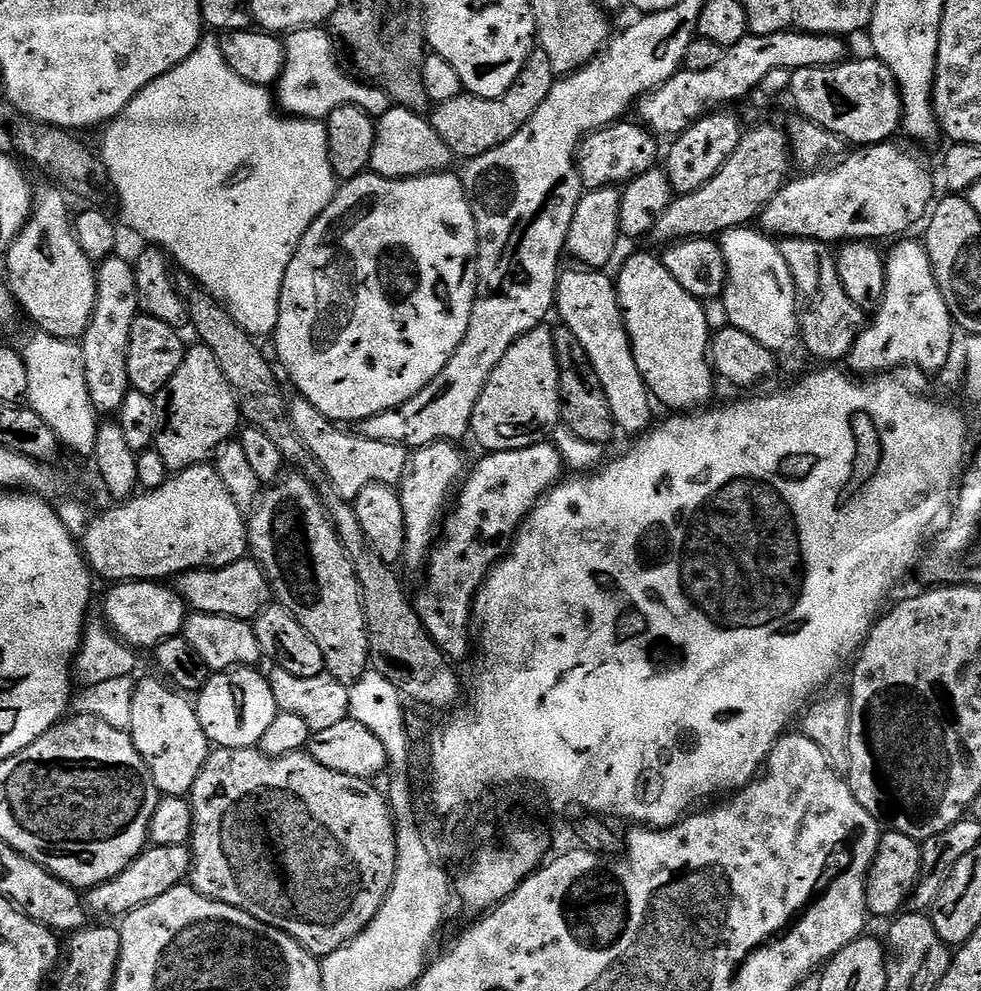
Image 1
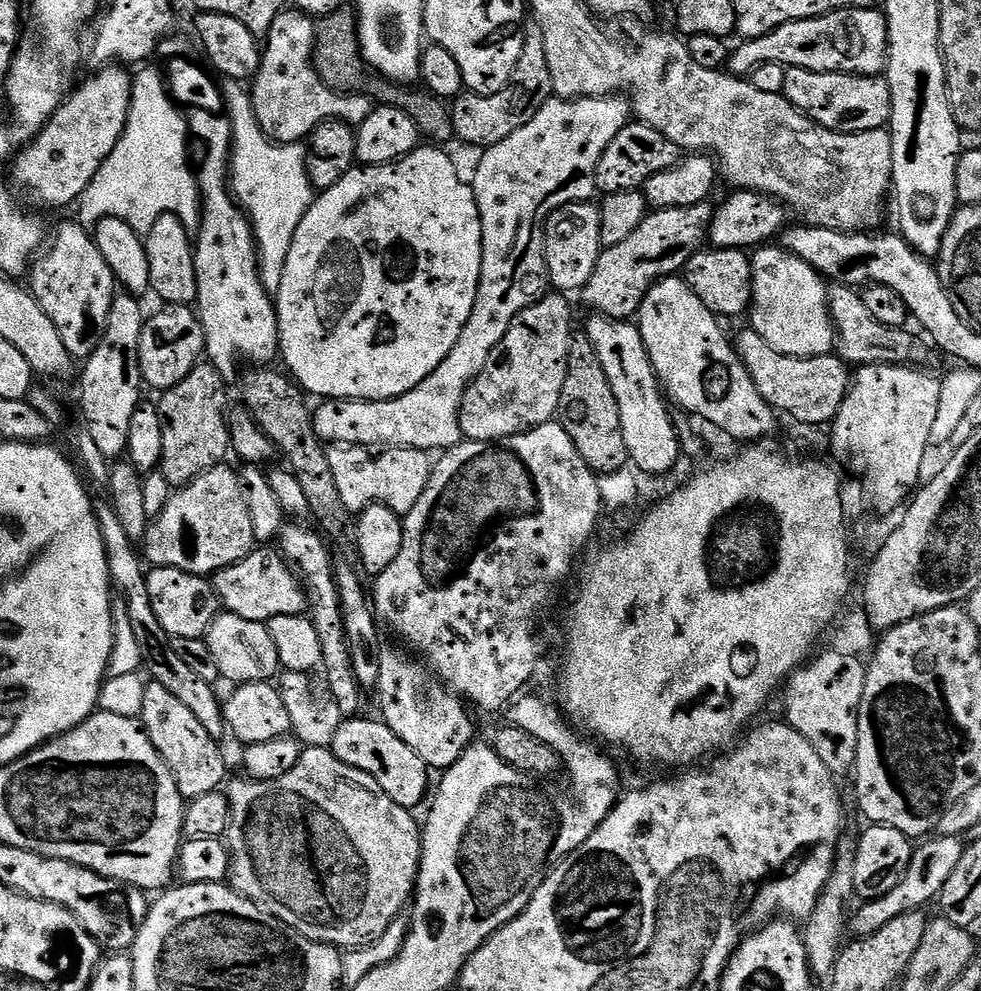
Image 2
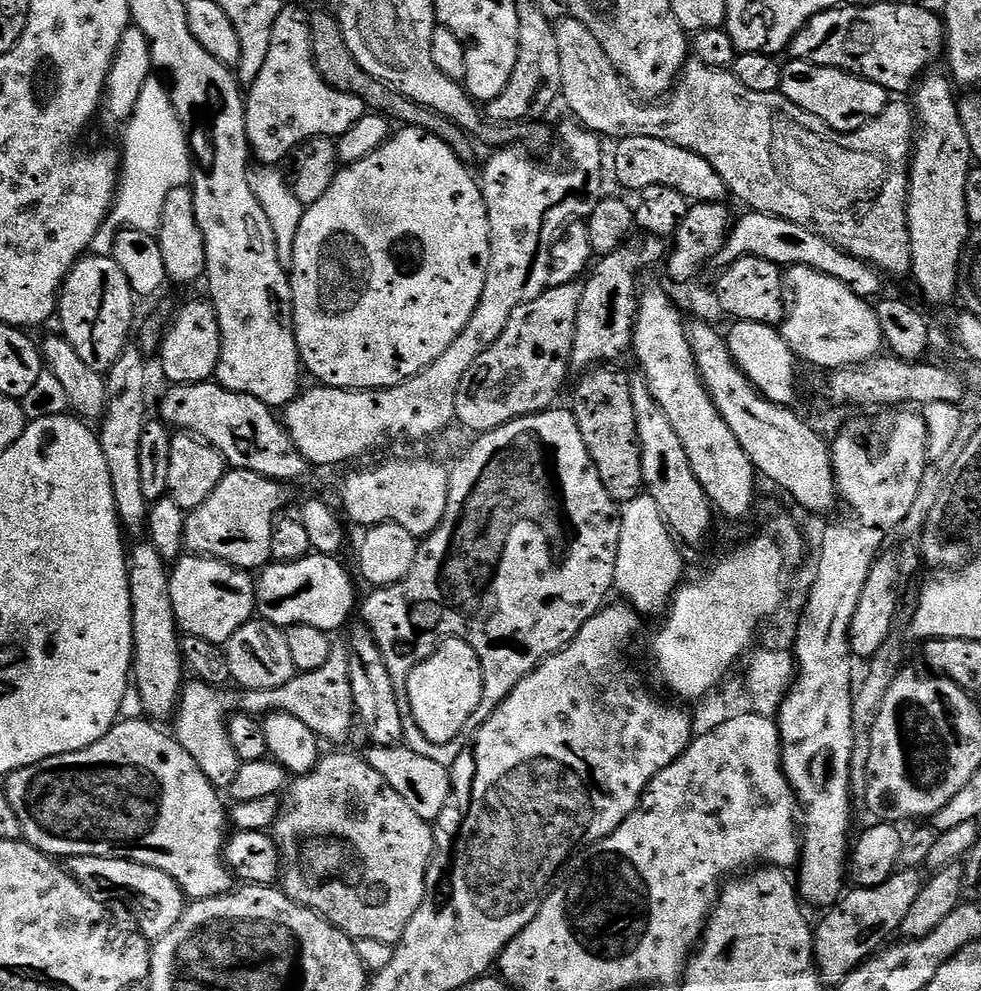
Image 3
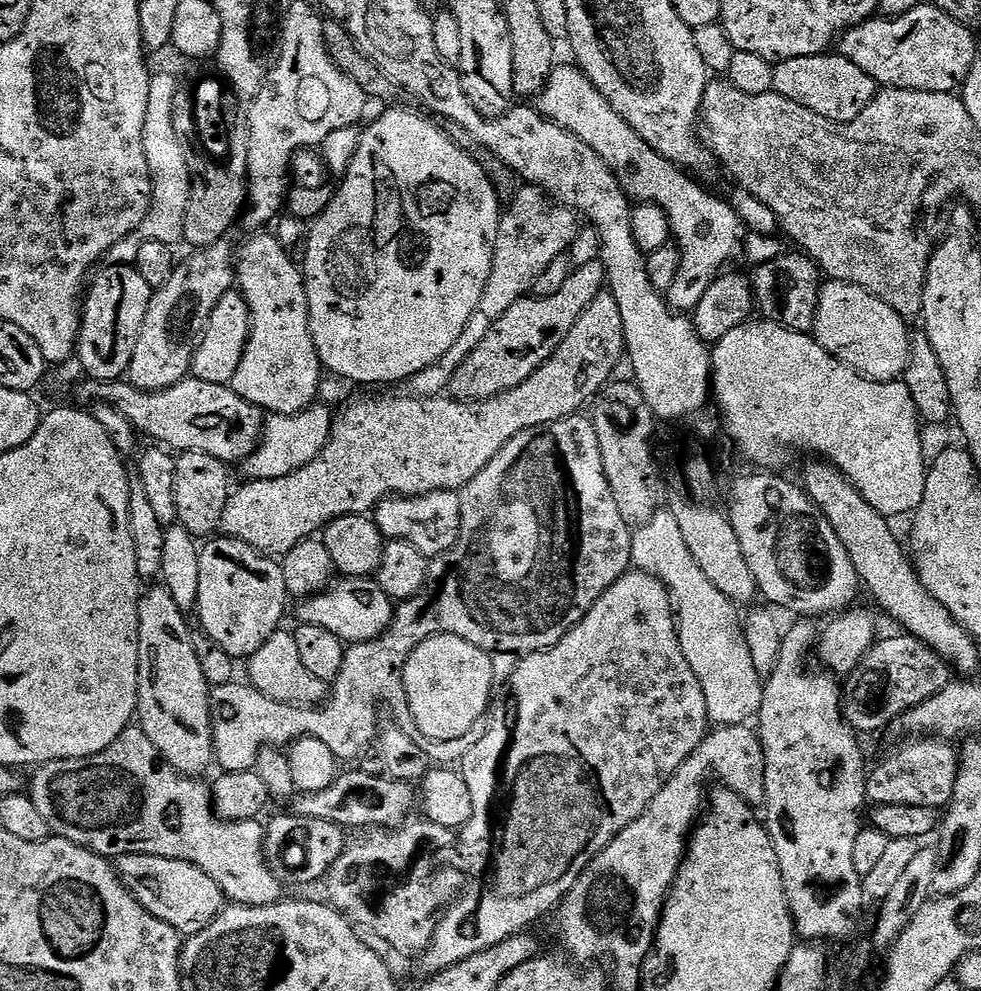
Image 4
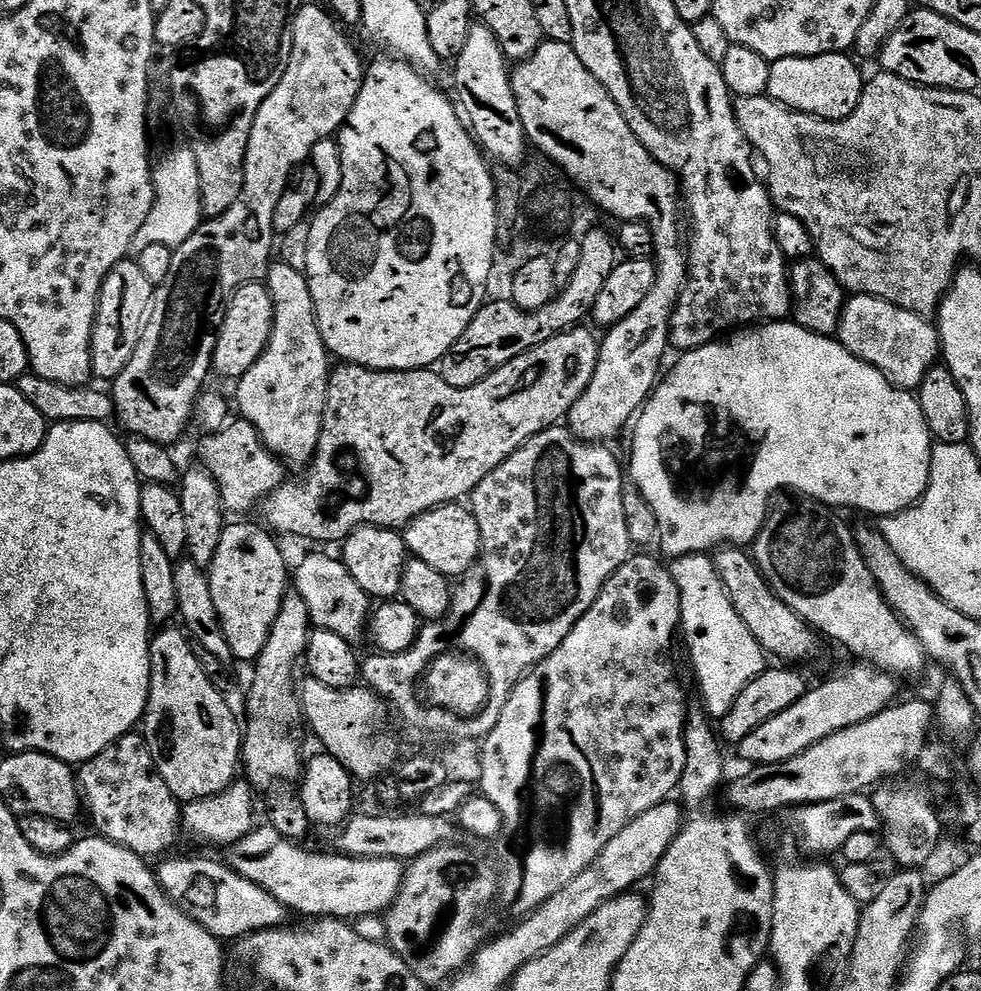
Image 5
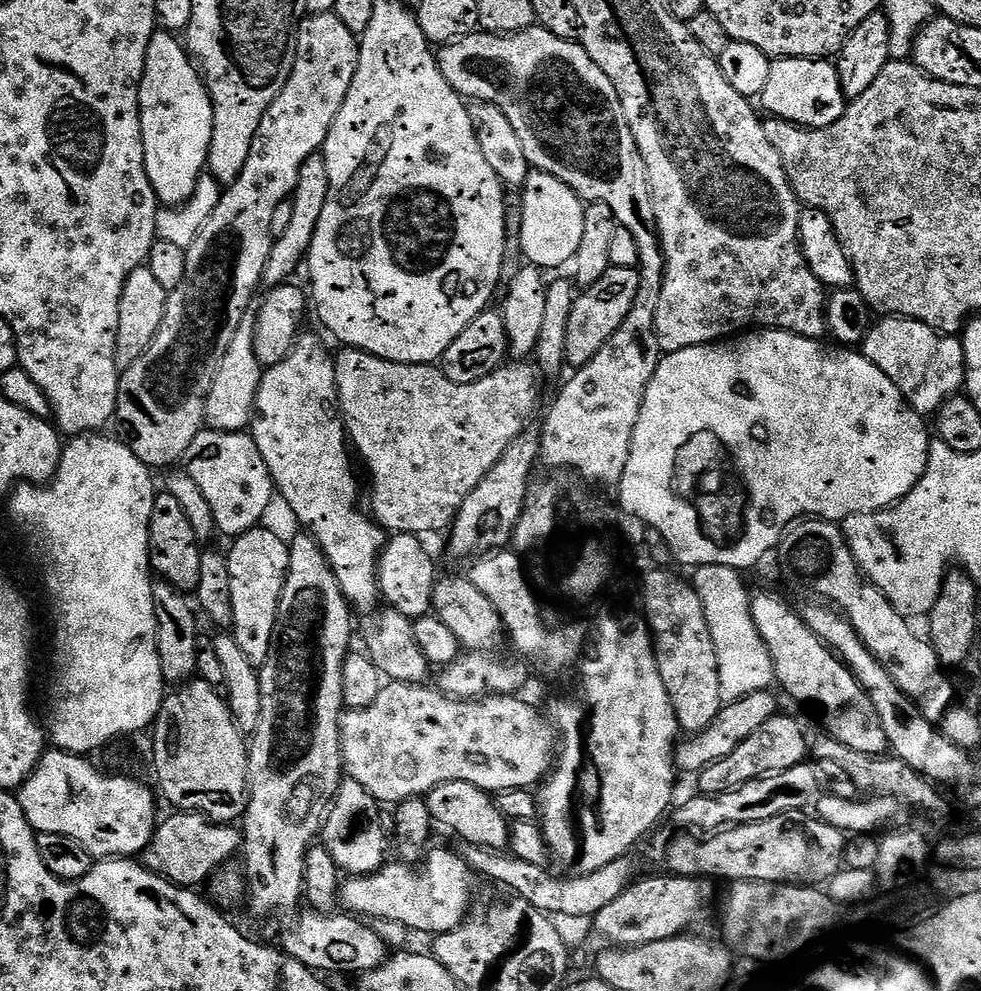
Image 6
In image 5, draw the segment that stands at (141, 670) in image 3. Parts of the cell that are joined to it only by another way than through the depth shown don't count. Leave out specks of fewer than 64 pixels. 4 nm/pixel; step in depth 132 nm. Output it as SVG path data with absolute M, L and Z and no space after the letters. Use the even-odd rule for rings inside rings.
M176 626L161 627L157 631L160 633L151 637L150 694L142 721L142 735L156 763L156 772L162 782L170 786L170 794L181 802L205 800L230 787L241 771L242 724L236 721L231 706L224 701L225 693L216 688L210 678L206 678L198 658L194 658L193 641L179 627L172 627Z

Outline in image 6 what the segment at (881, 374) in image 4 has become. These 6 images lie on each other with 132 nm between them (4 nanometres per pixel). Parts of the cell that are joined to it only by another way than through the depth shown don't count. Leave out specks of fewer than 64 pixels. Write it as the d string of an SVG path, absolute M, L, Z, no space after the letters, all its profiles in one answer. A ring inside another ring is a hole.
M889 315L877 319L864 338L862 351L866 359L898 386L904 401L921 414L935 414L942 402L964 388L964 351L959 339L937 332L920 320Z

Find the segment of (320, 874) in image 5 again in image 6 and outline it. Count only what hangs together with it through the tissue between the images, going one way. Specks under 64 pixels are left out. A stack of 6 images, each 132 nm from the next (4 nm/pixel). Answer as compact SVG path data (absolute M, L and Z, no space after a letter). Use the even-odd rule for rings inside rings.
M436 848L424 860L421 868L411 868L408 864L391 864L385 862L374 872L367 872L364 876L348 876L339 885L338 904L348 914L355 914L360 918L390 919L401 923L406 929L422 930L443 934L458 927L463 921L468 903L472 900L472 880L474 873L470 866L455 851L446 848Z

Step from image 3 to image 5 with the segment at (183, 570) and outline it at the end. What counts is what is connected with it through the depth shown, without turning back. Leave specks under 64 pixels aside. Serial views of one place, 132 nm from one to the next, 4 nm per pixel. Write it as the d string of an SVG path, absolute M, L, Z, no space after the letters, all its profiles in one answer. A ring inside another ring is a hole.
M229 523L222 534L222 542L218 542L218 550L214 554L212 564L206 570L210 594L214 594L214 606L218 606L222 634L226 634L226 642L230 642L230 650L237 661L240 659L255 662L260 657L270 638L274 618L278 618L278 610L284 597L290 592L290 564L288 568L279 546L276 545L277 537L267 527L257 524Z

